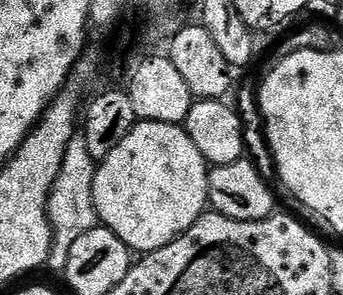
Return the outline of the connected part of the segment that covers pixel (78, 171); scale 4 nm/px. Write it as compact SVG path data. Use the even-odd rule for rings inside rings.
M84 138L72 139L66 157L62 161L62 169L58 169L58 177L48 198L48 220L52 225L50 267L53 267L56 273L63 272L66 261L70 257L70 249L77 243L78 237L90 233L90 229L98 225L94 205L94 177L97 166L98 160L90 153Z

